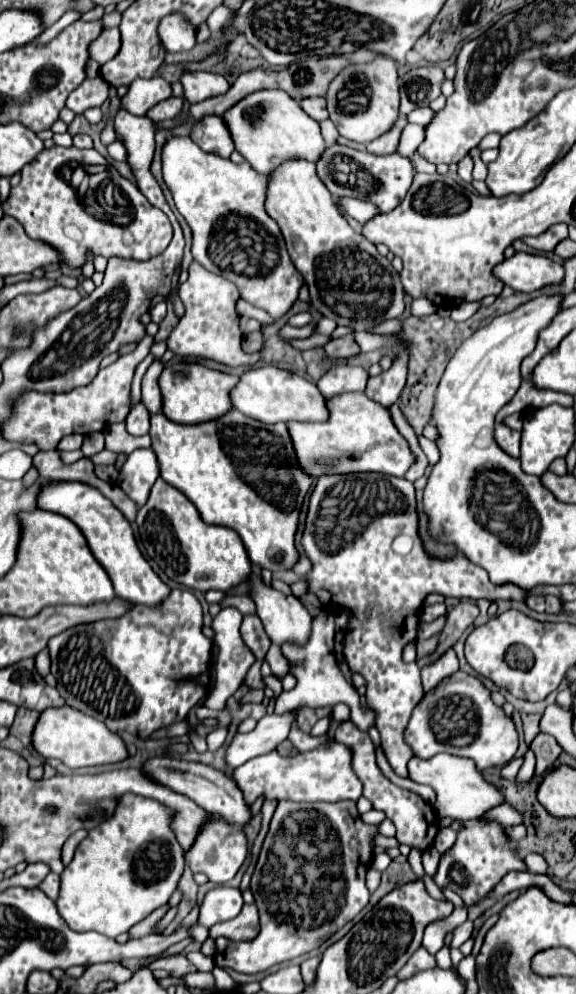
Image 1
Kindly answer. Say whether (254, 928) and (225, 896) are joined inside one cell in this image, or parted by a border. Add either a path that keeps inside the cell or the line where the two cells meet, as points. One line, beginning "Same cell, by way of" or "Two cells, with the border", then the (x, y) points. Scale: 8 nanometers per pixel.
Two cells, with the border (209, 929), (220, 922), (236, 918), (245, 904)

